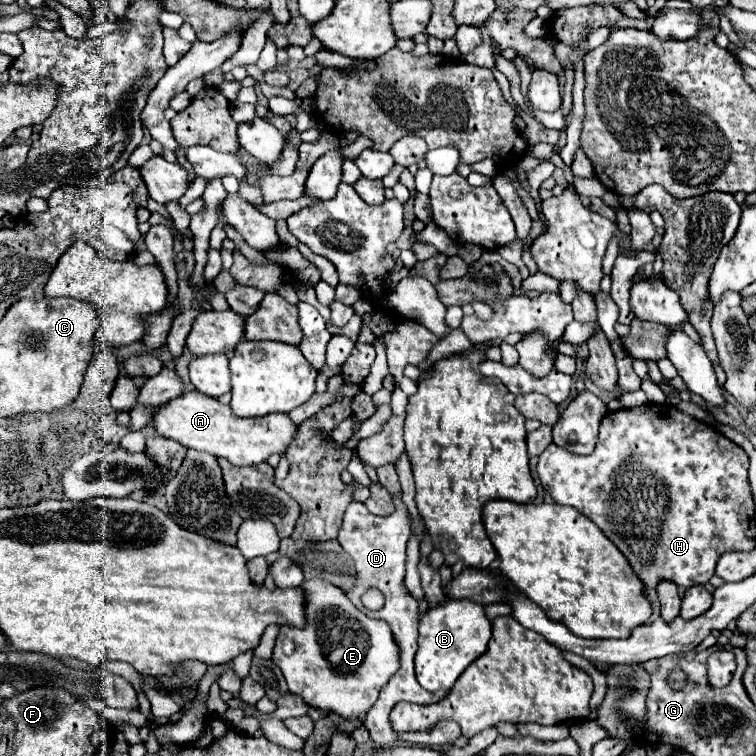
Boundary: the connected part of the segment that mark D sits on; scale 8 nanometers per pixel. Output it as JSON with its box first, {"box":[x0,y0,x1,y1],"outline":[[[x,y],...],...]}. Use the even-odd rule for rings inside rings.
{"box":[338,496,460,750],"outline":[[[400,496],[394,498],[396,504],[396,512],[386,516],[386,518],[376,518],[374,514],[370,514],[366,510],[364,504],[360,502],[352,502],[344,514],[344,524],[340,528],[338,534],[338,542],[340,546],[354,558],[356,562],[356,572],[358,572],[358,584],[352,588],[352,592],[348,594],[348,598],[352,600],[352,604],[356,608],[360,608],[360,612],[364,612],[368,618],[380,618],[384,620],[390,628],[392,628],[392,636],[400,648],[400,668],[398,672],[388,680],[388,684],[380,690],[380,698],[376,700],[376,704],[368,710],[366,714],[366,722],[364,726],[370,732],[370,740],[374,746],[384,748],[384,746],[392,746],[396,742],[410,742],[410,744],[418,744],[418,746],[430,746],[434,750],[440,748],[450,748],[454,746],[454,742],[460,738],[460,728],[454,722],[444,722],[440,726],[436,726],[430,732],[406,732],[406,734],[396,734],[388,722],[388,714],[394,708],[396,702],[400,700],[408,700],[408,702],[416,702],[416,704],[432,704],[436,700],[442,700],[448,692],[426,692],[424,688],[420,688],[420,684],[416,682],[414,676],[414,654],[416,654],[416,638],[418,638],[418,602],[408,594],[406,586],[404,586],[404,568],[406,568],[406,542],[410,538],[410,524],[408,524],[408,510],[402,504]],[[366,588],[378,588],[384,598],[386,604],[384,608],[380,608],[378,612],[370,612],[362,606],[362,594]]]}

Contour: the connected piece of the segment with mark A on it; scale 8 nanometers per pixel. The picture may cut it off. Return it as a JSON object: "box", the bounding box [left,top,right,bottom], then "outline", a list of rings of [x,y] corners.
{"box":[152,392,296,466],"outline":[[[186,392],[152,412],[152,426],[158,436],[172,438],[186,448],[208,452],[216,458],[226,458],[236,466],[254,466],[268,460],[270,454],[286,450],[296,436],[296,426],[288,416],[264,416],[260,420],[236,418],[230,406],[220,404],[216,398],[208,398],[200,392]]]}

